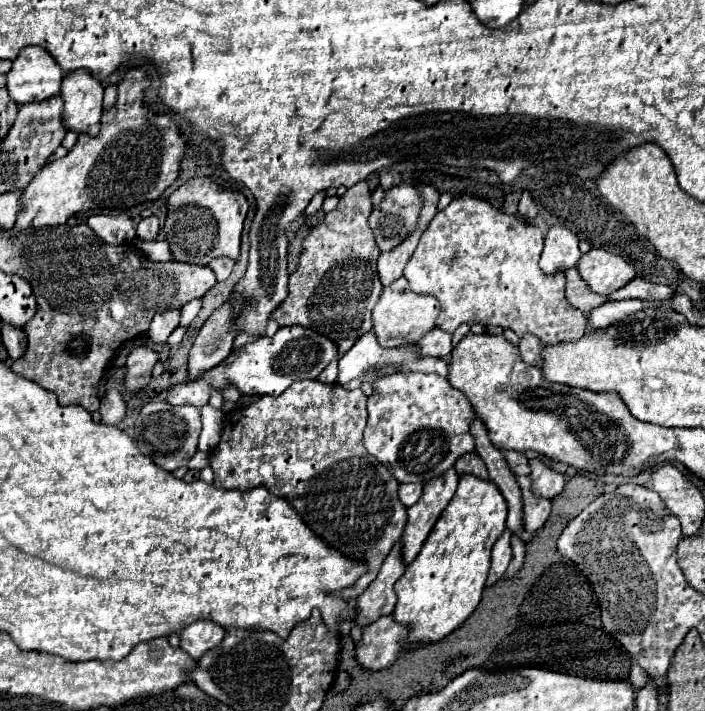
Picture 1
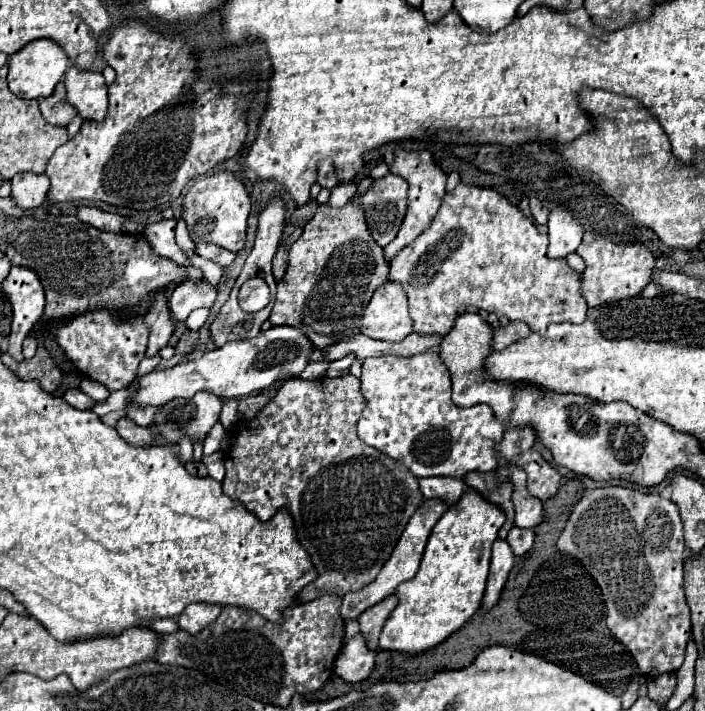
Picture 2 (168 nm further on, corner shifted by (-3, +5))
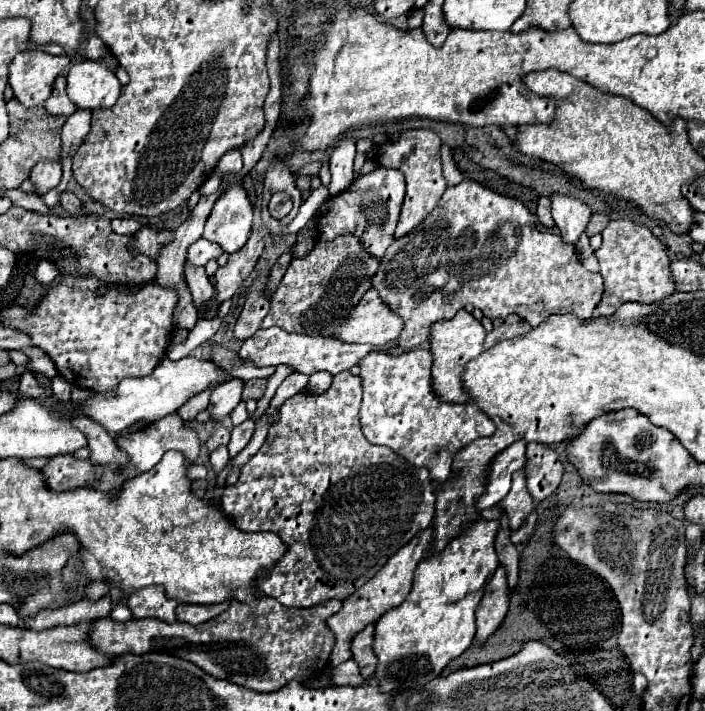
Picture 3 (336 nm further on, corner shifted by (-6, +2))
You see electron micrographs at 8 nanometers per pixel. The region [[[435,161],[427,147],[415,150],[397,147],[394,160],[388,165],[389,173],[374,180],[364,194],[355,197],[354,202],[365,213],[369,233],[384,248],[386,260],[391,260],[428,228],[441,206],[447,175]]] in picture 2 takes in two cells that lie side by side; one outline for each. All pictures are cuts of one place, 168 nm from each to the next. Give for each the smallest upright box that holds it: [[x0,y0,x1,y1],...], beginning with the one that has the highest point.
[[384,147,447,260],[354,171,408,249]]

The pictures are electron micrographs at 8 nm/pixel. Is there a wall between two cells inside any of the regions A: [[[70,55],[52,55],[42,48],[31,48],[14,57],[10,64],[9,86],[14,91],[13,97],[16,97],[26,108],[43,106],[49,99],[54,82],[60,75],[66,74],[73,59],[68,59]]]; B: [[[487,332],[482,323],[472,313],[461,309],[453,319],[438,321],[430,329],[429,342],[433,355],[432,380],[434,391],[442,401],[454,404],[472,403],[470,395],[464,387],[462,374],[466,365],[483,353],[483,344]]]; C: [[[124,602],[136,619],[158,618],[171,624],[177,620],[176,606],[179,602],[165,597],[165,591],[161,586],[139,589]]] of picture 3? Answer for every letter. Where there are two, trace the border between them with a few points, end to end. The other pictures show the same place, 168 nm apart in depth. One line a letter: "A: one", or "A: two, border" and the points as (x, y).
A: one
B: one
C: one

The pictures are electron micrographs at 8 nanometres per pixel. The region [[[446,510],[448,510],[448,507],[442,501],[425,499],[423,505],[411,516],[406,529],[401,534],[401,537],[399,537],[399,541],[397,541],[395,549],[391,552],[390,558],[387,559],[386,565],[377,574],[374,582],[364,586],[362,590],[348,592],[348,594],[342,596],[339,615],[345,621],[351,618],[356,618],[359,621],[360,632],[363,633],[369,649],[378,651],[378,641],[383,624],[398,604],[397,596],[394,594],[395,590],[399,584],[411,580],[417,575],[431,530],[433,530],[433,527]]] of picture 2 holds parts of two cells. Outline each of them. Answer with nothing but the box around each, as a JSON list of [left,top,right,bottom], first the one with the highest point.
[[339,499,448,621],[356,593,397,651]]

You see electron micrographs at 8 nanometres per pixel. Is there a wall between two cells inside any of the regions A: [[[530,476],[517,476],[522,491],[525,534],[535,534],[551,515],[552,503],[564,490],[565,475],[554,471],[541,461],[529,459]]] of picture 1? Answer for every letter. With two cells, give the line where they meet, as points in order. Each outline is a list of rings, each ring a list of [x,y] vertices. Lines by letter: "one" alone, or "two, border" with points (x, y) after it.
A: two, border (529, 476), (531, 492), (535, 496), (544, 496), (550, 500)

